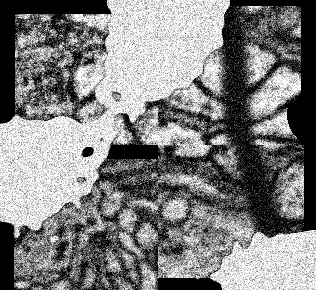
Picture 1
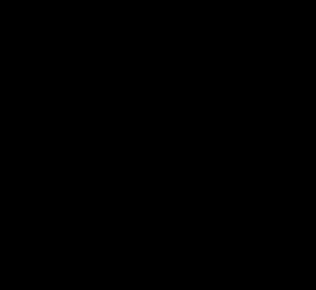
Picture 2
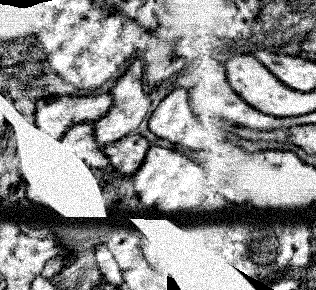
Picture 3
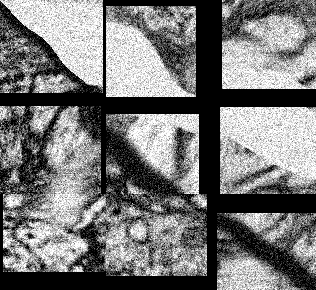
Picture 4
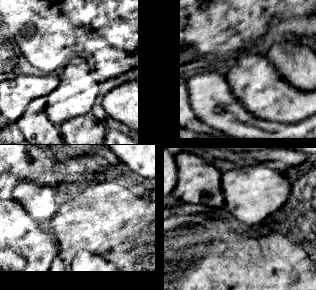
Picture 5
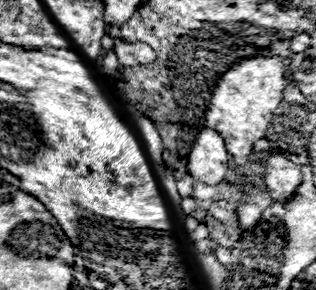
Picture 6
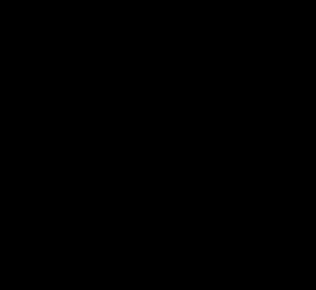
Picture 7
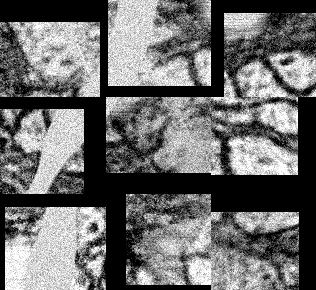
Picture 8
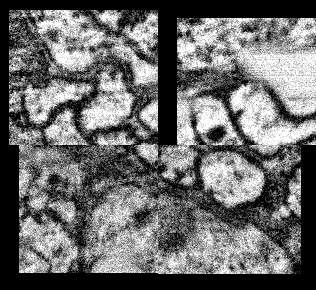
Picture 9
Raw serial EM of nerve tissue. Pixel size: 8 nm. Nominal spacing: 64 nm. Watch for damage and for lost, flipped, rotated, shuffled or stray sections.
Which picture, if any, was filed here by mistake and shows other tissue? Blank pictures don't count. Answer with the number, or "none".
6

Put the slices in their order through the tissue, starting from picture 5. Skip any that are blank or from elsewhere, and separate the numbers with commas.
5, 9, 4, 3, 8, 1

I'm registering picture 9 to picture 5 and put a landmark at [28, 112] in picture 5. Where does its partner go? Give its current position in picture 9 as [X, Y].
[55, 123]

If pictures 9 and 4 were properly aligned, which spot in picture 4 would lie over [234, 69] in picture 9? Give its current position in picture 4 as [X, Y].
[186, 50]

